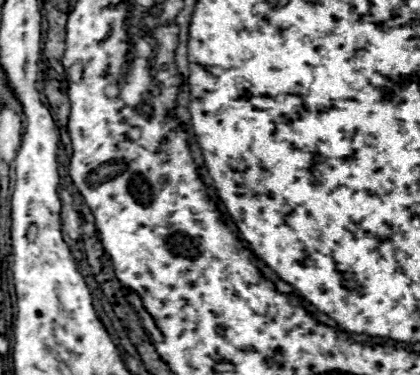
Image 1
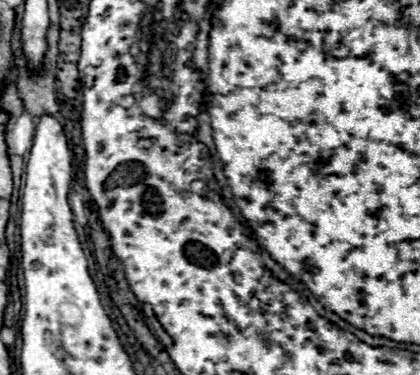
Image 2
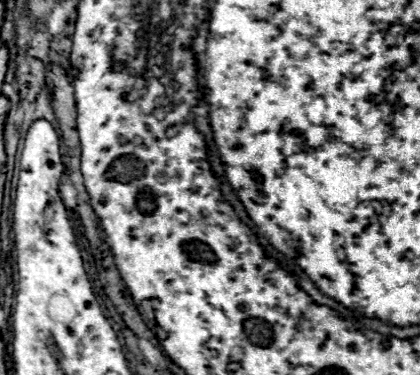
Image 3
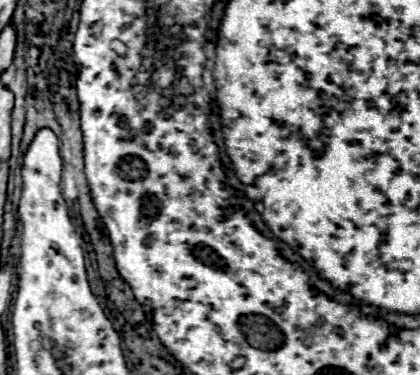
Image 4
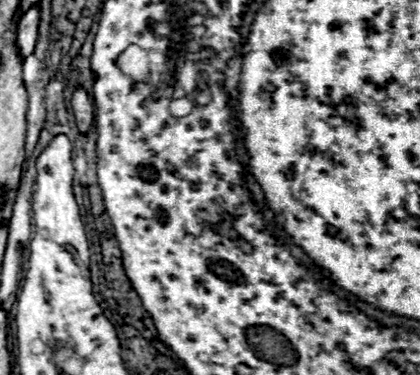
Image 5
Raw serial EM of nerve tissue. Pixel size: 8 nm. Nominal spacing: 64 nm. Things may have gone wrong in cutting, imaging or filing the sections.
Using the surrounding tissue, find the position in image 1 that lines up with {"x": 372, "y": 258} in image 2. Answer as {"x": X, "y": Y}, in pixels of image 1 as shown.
{"x": 363, "y": 250}

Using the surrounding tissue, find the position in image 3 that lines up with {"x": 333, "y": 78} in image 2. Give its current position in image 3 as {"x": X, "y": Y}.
{"x": 323, "y": 70}

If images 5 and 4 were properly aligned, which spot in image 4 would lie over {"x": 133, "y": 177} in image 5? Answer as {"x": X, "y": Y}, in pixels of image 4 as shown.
{"x": 123, "y": 173}

